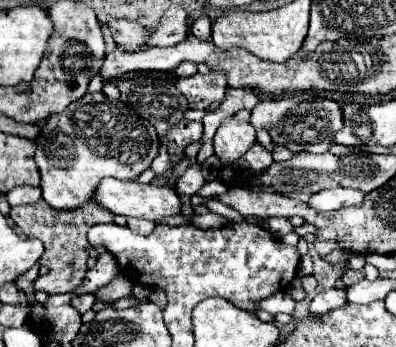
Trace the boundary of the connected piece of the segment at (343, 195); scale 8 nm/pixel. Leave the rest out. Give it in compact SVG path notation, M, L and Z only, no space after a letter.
M337 187L331 191L319 191L315 193L307 205L317 209L317 211L337 211L343 207L351 207L351 205L359 205L363 201L365 193L357 191L357 189L345 189L345 187Z

